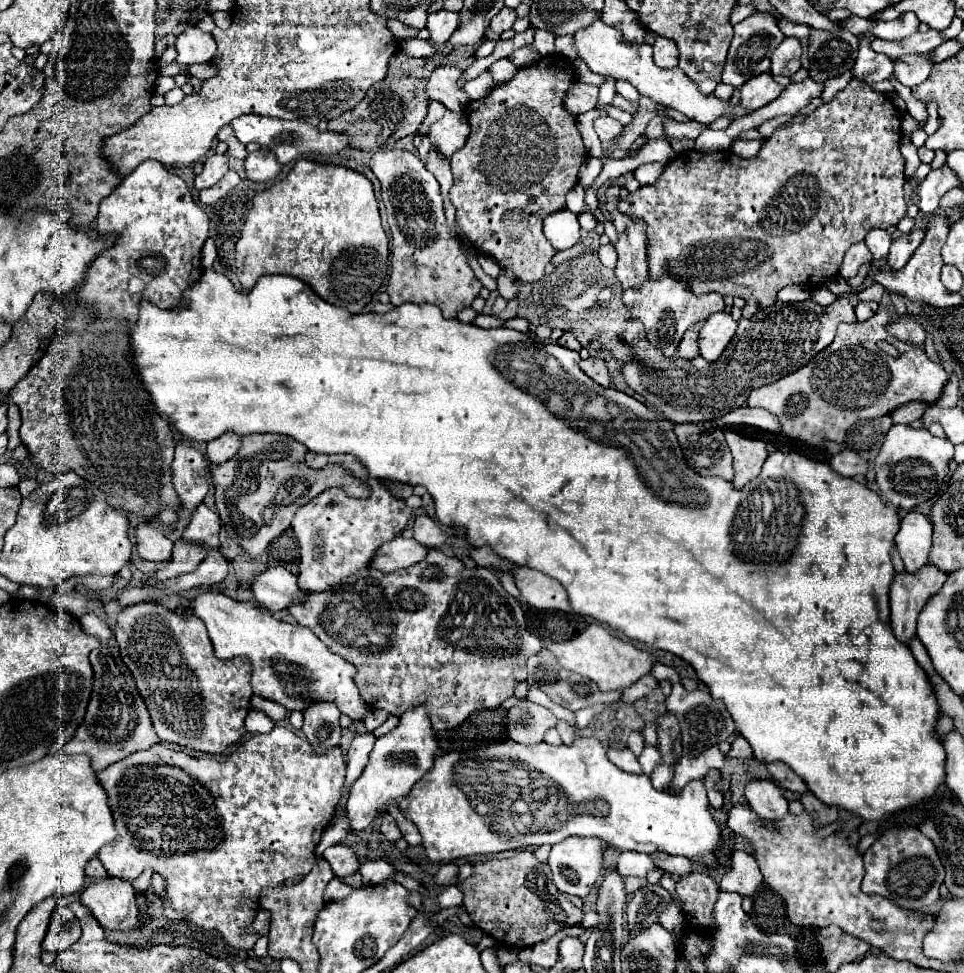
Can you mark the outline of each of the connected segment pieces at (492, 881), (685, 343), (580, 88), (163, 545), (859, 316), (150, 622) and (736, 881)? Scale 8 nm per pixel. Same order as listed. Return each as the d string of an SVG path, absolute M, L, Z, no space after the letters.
M522 850L510 858L496 858L474 864L474 874L458 880L456 886L464 894L464 908L476 926L502 946L528 948L558 930L582 922L582 898L560 894L552 882L550 866L540 862L532 852Z
M696 322L694 326L690 326L690 328L686 330L686 334L684 334L684 338L682 338L680 346L678 346L680 356L686 358L686 360L690 360L690 358L694 358L694 356L700 354L700 352L698 352L698 330L700 330L700 324Z
M576 82L564 96L564 104L572 116L580 116L592 110L596 100L598 100L598 88L584 82Z
M138 524L136 526L136 548L144 560L168 562L168 558L172 558L174 544L152 524Z
M858 302L856 304L856 320L858 322L864 322L864 320L868 320L868 318L872 318L874 314L876 314L876 310L878 310L878 302Z
M140 602L124 608L118 614L114 636L120 646L120 656L136 680L136 688L144 698L154 732L158 734L160 740L174 742L208 754L224 754L232 744L238 744L242 740L242 736L246 734L244 718L250 710L252 666L248 658L244 656L238 656L234 660L216 658L212 642L204 630L204 624L198 618L186 618L174 610L164 608L162 604L152 602Z
M734 852L732 868L728 874L722 876L720 890L736 892L740 896L756 896L760 884L762 884L762 874L754 856L748 856L744 852Z

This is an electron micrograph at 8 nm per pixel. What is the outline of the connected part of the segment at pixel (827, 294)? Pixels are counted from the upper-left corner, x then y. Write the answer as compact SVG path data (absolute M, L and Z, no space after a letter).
M820 287L811 293L811 299L821 306L828 306L836 299L836 296L827 288Z

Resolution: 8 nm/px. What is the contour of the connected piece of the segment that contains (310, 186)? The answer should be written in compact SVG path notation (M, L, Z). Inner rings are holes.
M298 160L282 182L254 196L254 206L236 244L236 268L244 290L252 290L260 276L288 274L306 282L326 302L346 308L350 314L362 312L380 290L388 270L388 238L380 224L370 180L344 166Z

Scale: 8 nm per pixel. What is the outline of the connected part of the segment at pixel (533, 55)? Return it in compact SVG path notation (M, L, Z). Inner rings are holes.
M524 46L524 48L518 48L516 52L512 52L510 60L512 60L516 66L524 66L524 64L528 66L528 64L540 60L540 54L538 54L532 46Z

